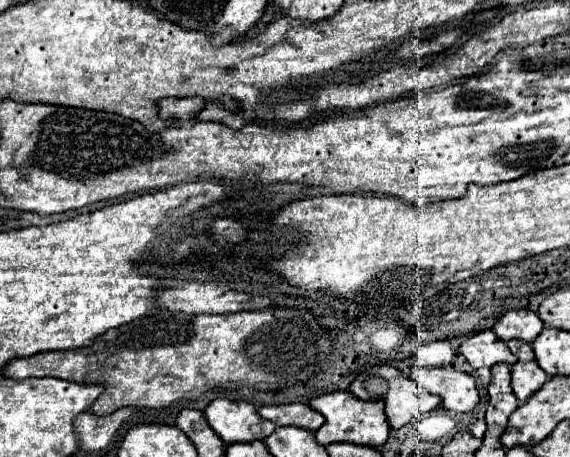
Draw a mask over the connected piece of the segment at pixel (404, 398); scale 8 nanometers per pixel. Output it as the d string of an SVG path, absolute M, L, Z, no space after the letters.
M375 365L369 373L357 377L349 391L353 395L357 395L359 399L365 399L367 391L363 389L363 381L369 377L369 375L377 375L381 379L385 379L389 383L389 391L387 395L383 397L385 401L385 415L387 415L387 421L391 427L399 429L403 427L405 423L409 423L411 419L417 419L433 409L439 407L441 399L427 393L423 387L419 387L415 381L411 381L409 377L405 377L399 369L395 367L387 367L387 365Z

